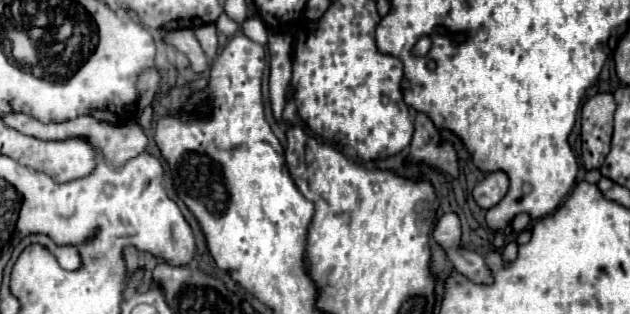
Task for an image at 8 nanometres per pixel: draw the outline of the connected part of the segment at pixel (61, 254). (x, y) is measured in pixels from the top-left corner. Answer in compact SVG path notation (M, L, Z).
M54 244L54 256L66 270L76 270L80 266L80 256L74 246L56 246Z

